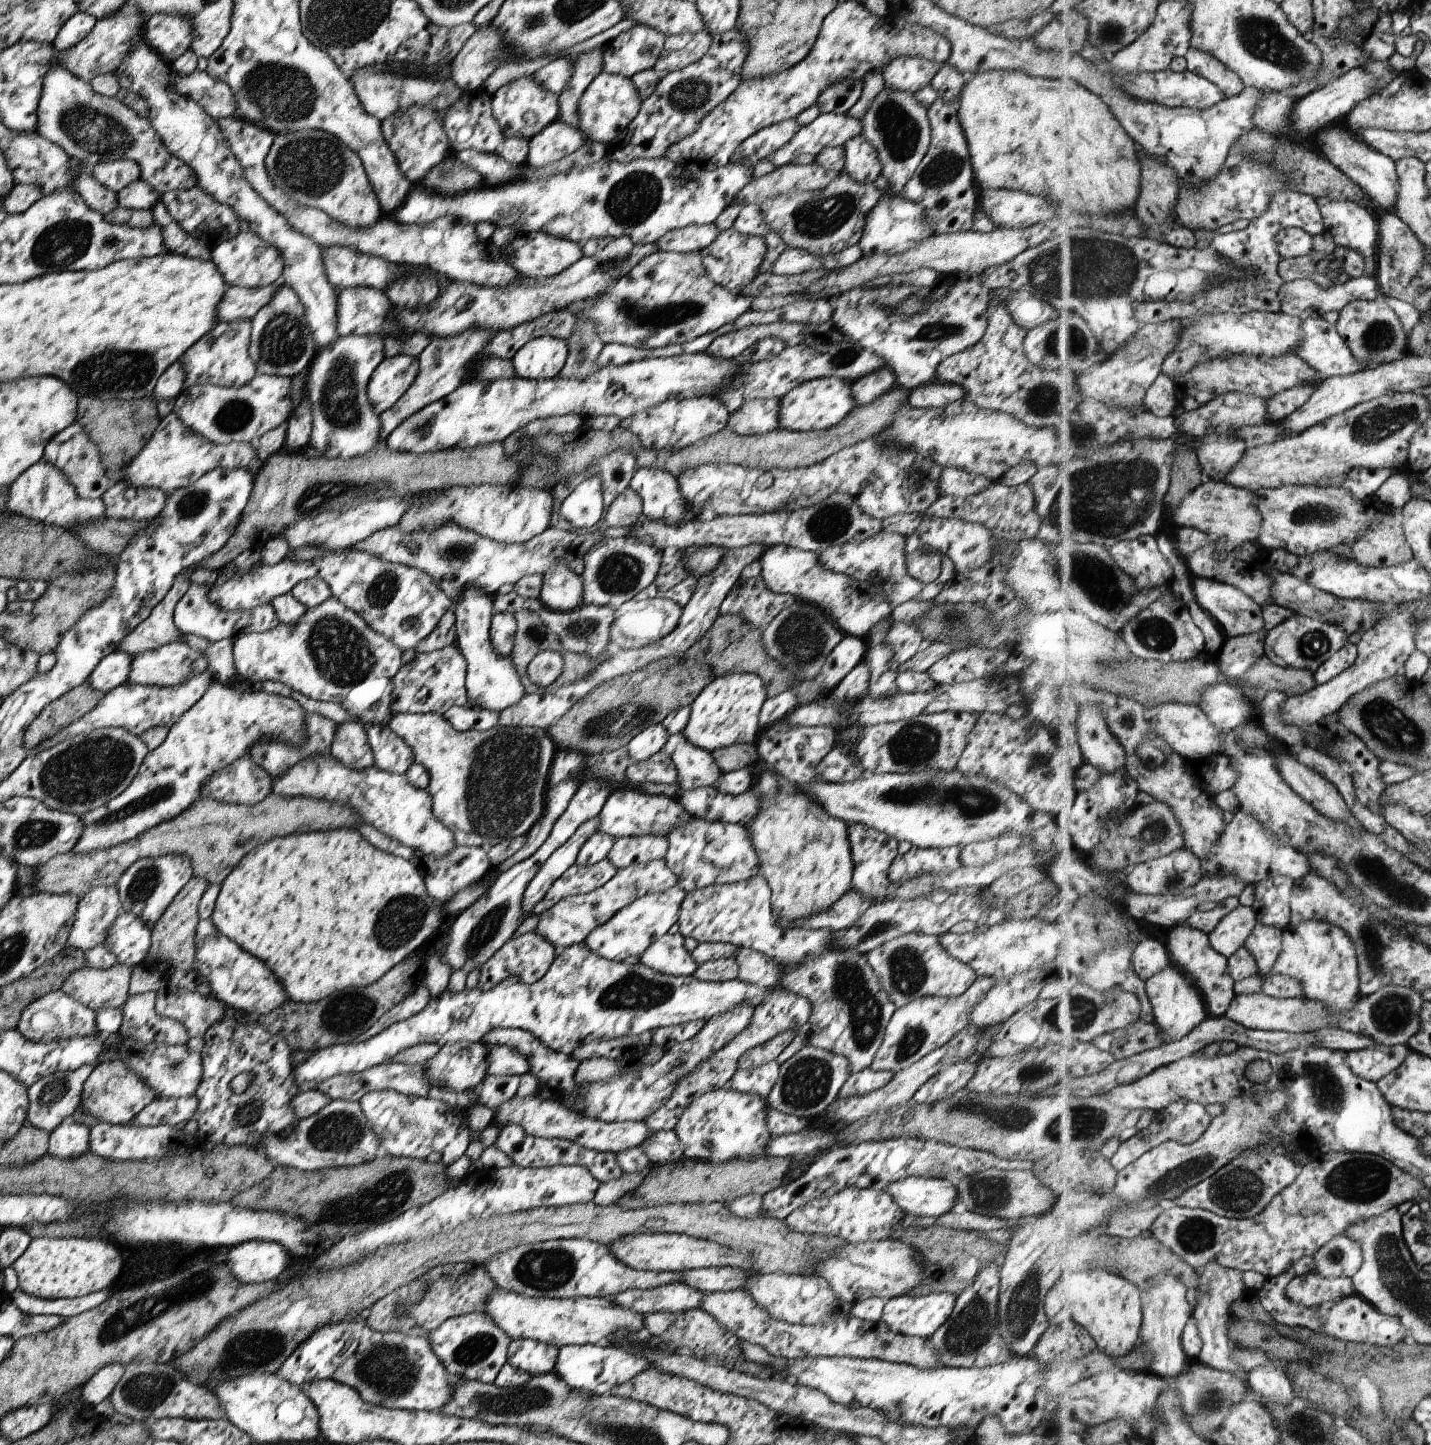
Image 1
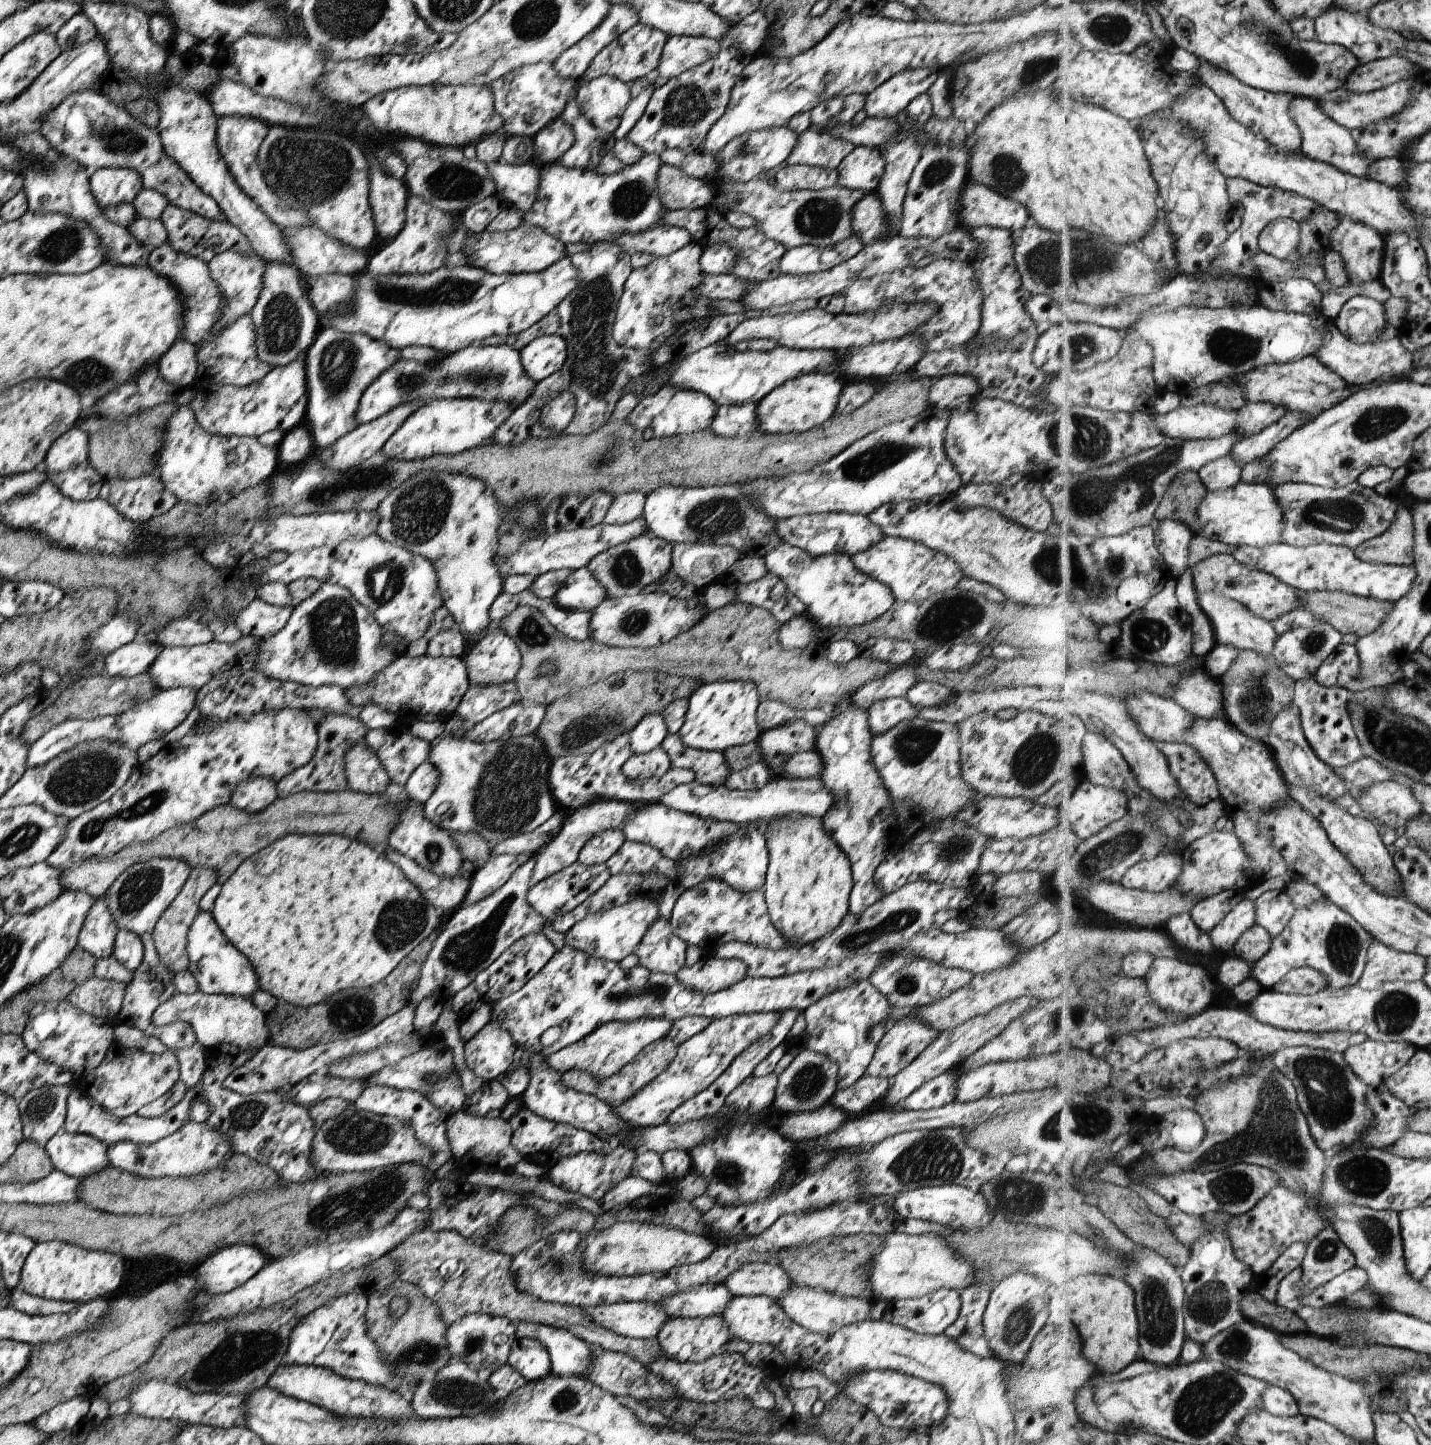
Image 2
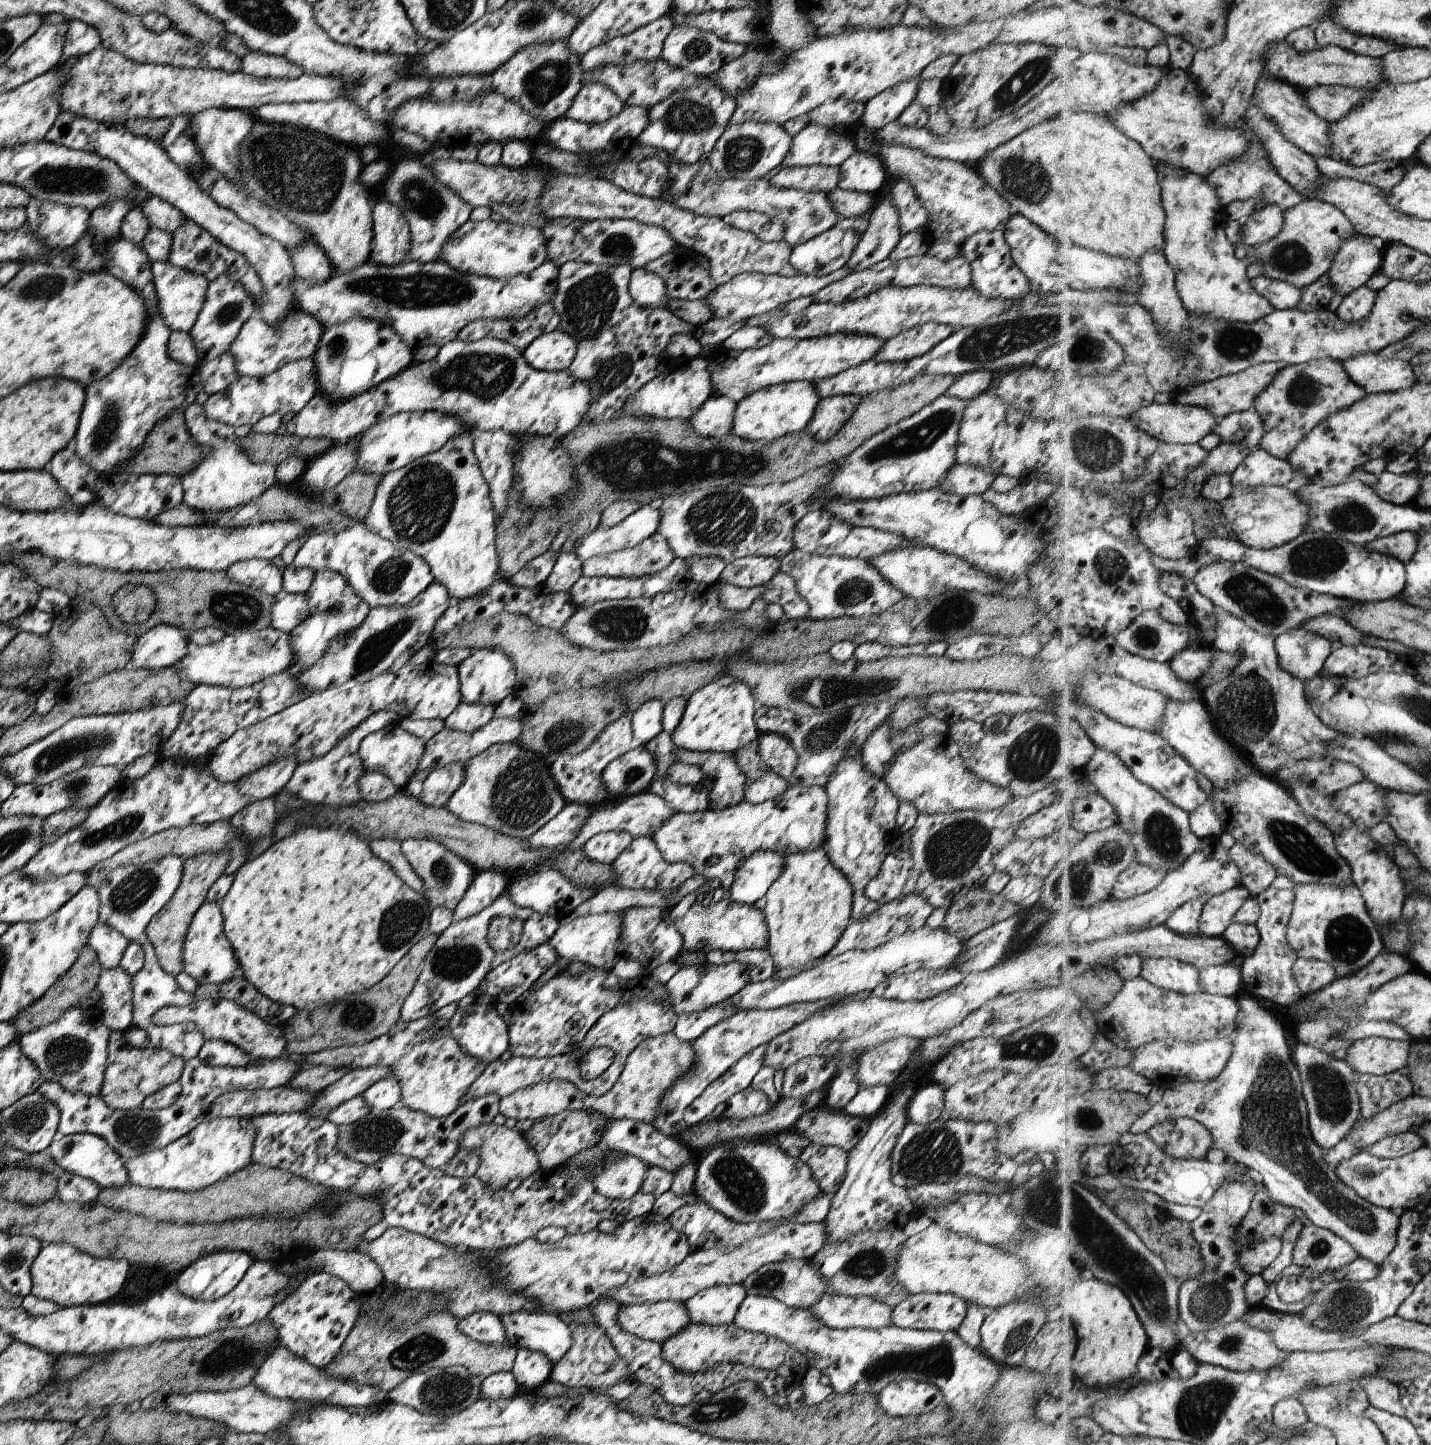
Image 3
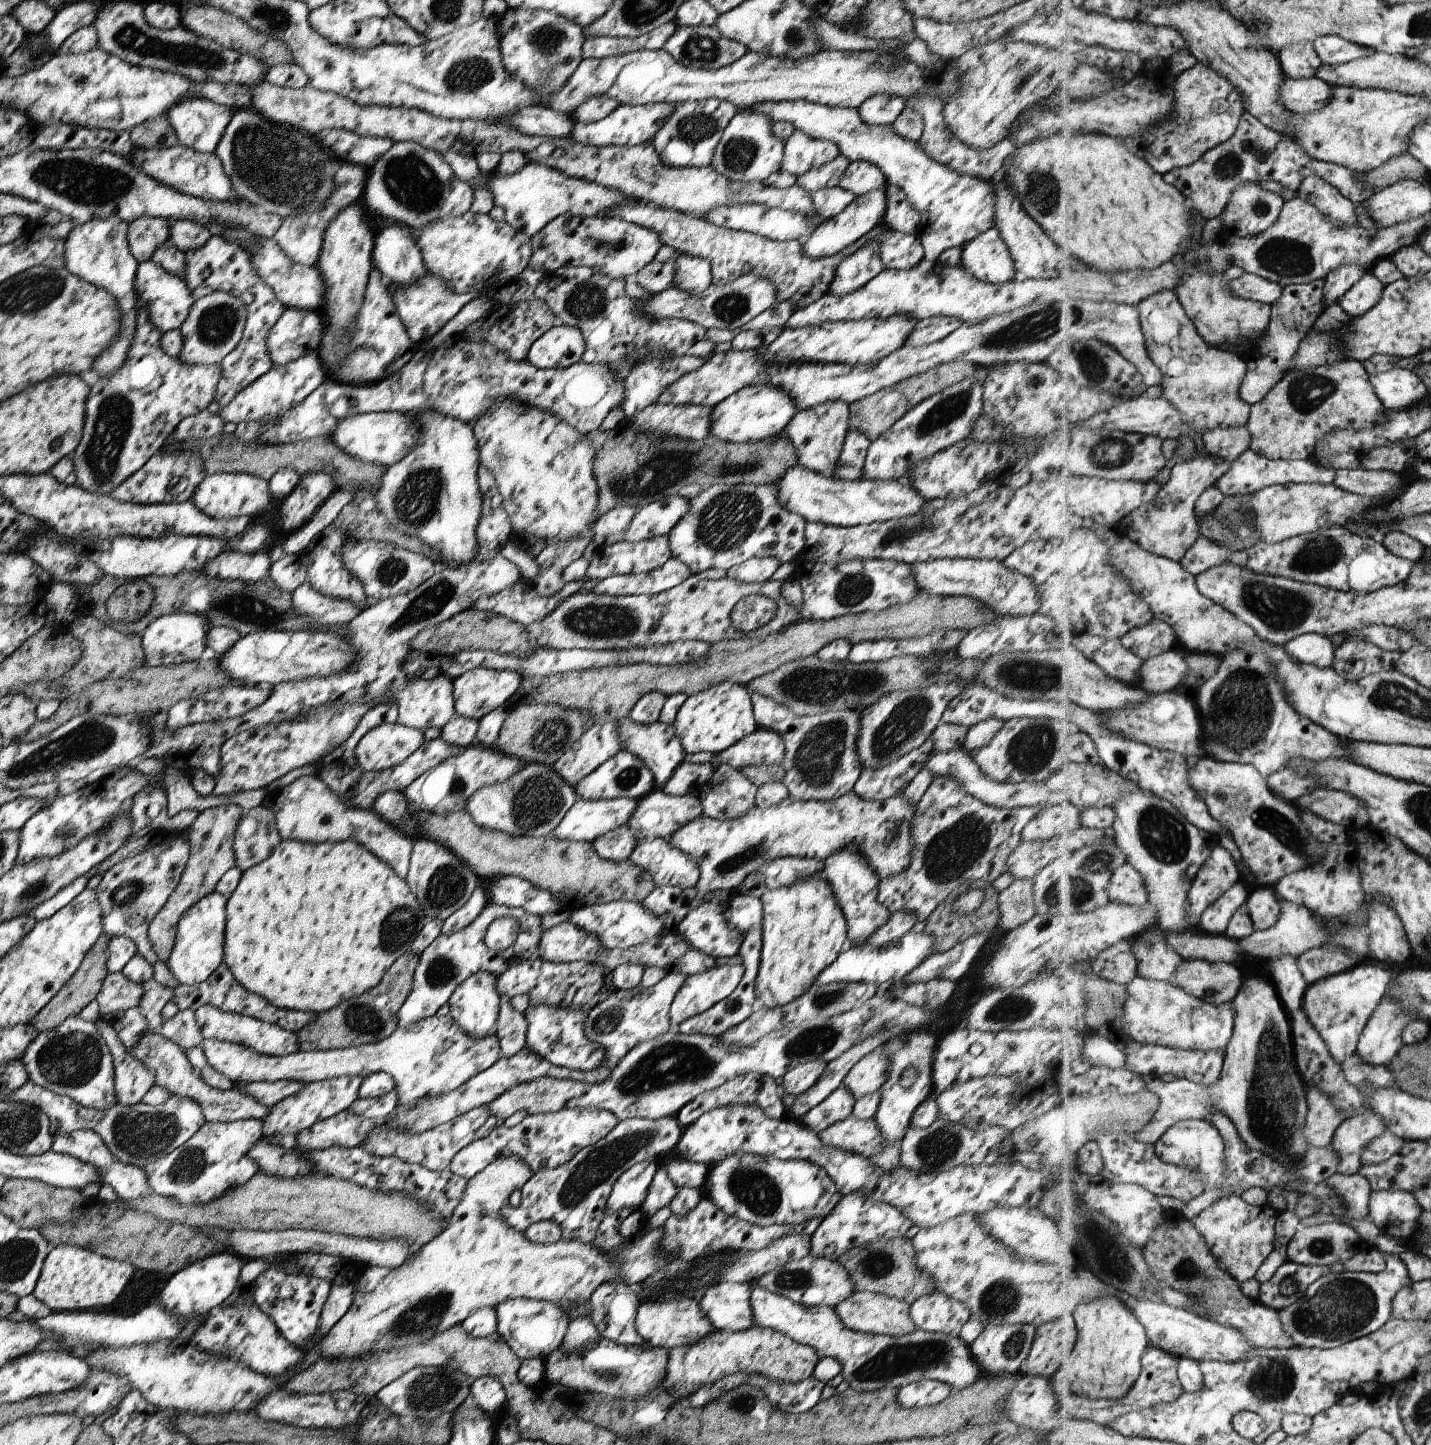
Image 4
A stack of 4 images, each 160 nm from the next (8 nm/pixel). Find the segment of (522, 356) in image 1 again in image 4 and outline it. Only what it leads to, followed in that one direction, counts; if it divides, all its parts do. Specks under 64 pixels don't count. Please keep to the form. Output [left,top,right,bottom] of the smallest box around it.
[526,325,583,369]

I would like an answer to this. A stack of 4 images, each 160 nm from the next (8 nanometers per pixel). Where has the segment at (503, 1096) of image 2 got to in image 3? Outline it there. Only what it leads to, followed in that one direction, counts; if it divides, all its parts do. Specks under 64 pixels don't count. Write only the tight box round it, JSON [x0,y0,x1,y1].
[336,1094,498,1169]

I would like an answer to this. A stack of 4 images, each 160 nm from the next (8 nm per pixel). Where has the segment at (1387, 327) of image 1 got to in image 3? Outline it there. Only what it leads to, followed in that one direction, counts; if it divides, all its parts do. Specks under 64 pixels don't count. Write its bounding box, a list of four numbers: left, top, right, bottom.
[1337,285,1378,324]

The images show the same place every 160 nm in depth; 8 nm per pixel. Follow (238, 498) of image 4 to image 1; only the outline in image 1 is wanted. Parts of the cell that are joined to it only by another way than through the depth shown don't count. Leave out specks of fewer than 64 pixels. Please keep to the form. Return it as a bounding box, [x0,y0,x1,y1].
[120,411,263,495]

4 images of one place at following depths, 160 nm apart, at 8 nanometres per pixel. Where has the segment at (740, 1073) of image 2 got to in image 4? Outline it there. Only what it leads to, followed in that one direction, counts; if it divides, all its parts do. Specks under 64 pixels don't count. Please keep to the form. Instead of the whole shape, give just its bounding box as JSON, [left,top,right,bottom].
[675,1072,761,1128]

